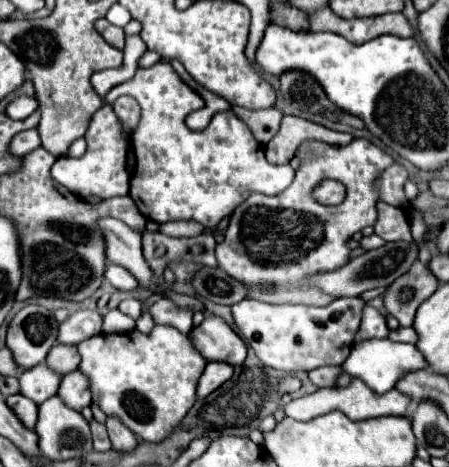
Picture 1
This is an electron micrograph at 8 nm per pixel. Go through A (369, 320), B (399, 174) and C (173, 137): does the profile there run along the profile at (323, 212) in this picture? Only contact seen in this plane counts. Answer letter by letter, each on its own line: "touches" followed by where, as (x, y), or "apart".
A: apart
B: touches (380, 177)
C: touches (265, 194)

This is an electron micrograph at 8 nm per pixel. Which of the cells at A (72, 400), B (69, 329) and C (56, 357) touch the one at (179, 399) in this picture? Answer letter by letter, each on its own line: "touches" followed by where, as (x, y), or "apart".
A: touches (89, 383)
B: touches (90, 337)
C: touches (79, 355)

